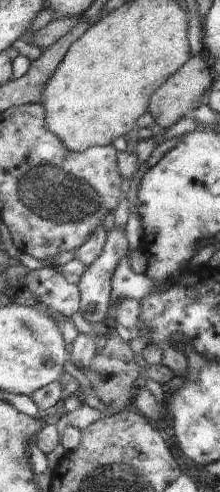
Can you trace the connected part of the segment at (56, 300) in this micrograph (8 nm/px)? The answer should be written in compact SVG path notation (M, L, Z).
M58 267L30 271L26 287L38 302L54 308L59 315L72 317L82 310L80 286L68 281Z

